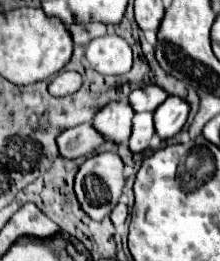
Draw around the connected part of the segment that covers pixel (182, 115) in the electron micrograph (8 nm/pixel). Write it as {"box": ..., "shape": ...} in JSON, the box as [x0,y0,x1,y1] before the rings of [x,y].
{"box":[153,96,189,140],"shape":[[[169,96],[155,112],[153,112],[153,124],[155,124],[155,134],[161,140],[169,140],[171,136],[175,136],[189,114],[189,106],[187,102],[183,102],[177,96]]]}

